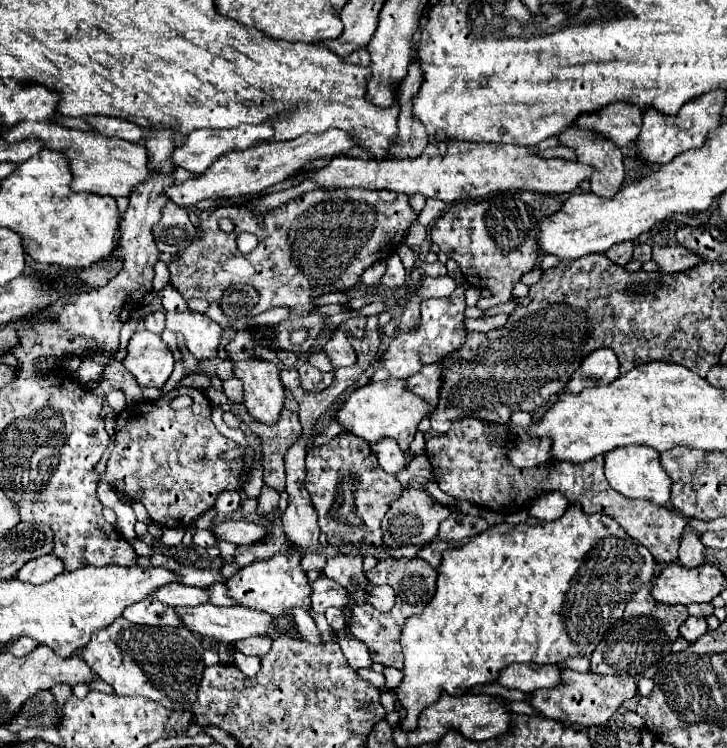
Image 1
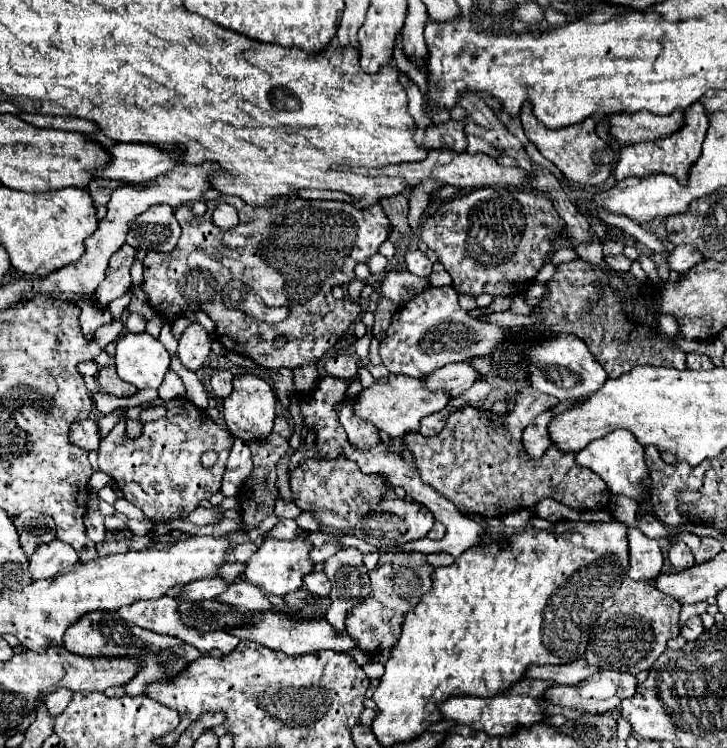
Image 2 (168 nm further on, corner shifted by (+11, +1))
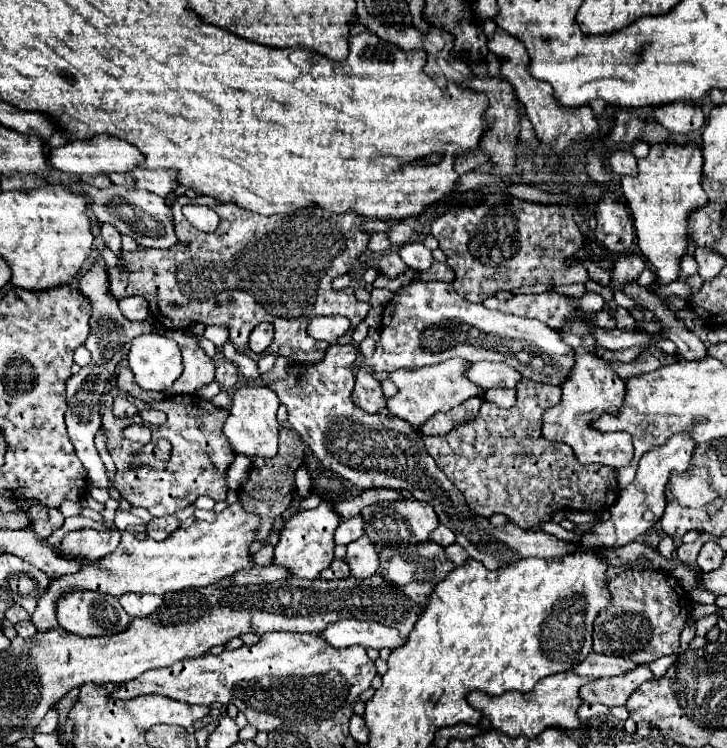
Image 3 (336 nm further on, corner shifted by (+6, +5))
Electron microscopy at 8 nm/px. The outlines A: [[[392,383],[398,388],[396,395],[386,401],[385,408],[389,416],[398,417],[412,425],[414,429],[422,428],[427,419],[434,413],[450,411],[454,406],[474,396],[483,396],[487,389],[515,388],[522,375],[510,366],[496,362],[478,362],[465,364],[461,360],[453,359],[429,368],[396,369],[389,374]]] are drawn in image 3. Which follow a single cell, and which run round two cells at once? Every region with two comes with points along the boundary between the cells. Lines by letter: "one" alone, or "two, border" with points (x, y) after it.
A: two, border (469, 364), (463, 374), (484, 392)

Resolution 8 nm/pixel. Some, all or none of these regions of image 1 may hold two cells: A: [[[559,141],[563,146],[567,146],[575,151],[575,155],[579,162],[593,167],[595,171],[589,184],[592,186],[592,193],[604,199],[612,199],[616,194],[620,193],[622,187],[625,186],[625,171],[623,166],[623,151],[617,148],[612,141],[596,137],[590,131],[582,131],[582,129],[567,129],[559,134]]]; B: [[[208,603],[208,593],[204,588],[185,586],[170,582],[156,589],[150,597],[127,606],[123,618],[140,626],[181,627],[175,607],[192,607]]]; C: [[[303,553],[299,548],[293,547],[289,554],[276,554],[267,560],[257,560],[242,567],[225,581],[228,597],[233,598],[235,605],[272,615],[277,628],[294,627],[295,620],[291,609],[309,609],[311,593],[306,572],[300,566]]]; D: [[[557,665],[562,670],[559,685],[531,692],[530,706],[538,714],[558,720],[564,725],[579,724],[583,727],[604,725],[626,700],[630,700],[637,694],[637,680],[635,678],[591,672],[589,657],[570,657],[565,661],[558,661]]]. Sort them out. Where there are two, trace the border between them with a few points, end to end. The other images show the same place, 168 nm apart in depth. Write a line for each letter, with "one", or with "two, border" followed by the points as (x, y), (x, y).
A: one
B: two, border (148, 598), (156, 599), (161, 603), (174, 607)
C: one
D: two, border (562, 670), (569, 667), (581, 672), (590, 672)

